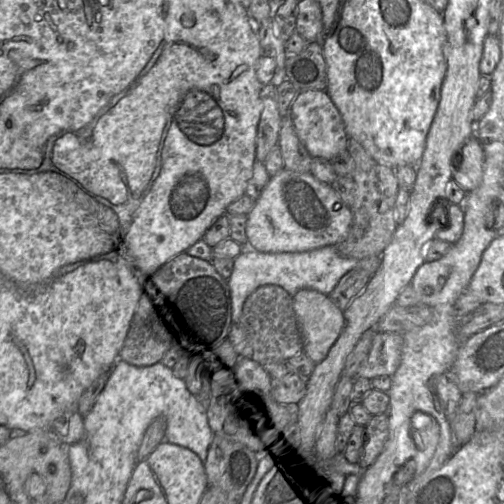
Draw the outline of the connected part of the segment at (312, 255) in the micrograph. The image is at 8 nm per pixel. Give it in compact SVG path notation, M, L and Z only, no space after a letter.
M244 245L241 253L233 259L232 272L227 279L231 302L231 323L238 323L245 299L262 285L280 286L292 297L301 289L312 289L328 296L339 280L352 269L361 268L372 276L380 264L381 256L358 260L342 256L335 246L324 246L298 253L263 253Z

